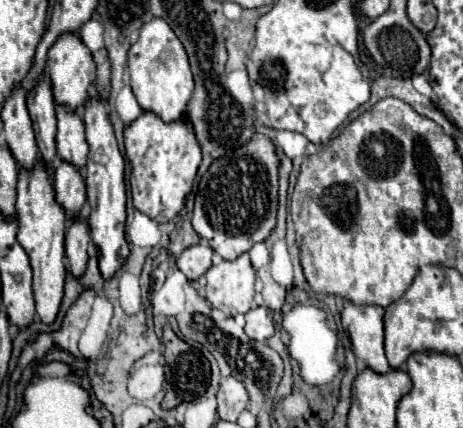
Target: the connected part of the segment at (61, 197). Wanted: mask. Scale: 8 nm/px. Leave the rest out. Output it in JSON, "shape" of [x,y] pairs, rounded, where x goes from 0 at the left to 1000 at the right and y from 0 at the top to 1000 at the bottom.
{"shape":[[[132,379],[132,388],[119,397],[119,463],[123,472],[145,491],[145,500],[158,509],[166,505],[184,481],[184,416],[179,402],[166,402],[158,383]]]}

